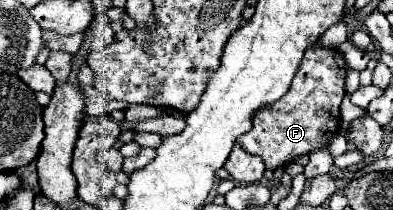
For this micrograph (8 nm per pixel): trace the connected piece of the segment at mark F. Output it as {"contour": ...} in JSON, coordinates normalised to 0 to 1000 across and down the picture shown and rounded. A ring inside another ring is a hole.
{"contour":[[[794,219],[779,238],[753,371],[723,467],[697,486],[692,505],[672,505],[662,543],[651,543],[651,581],[631,638],[616,638],[606,676],[636,733],[651,733],[672,762],[677,810],[718,800],[748,771],[768,733],[794,733],[804,714],[835,705],[845,657],[865,629],[865,486],[880,448],[880,295],[875,267],[850,229]]]}

